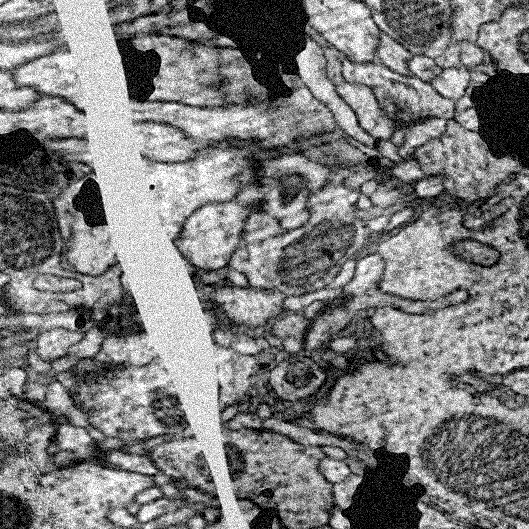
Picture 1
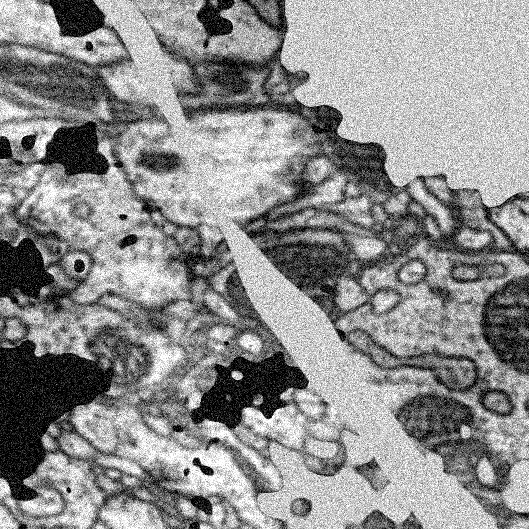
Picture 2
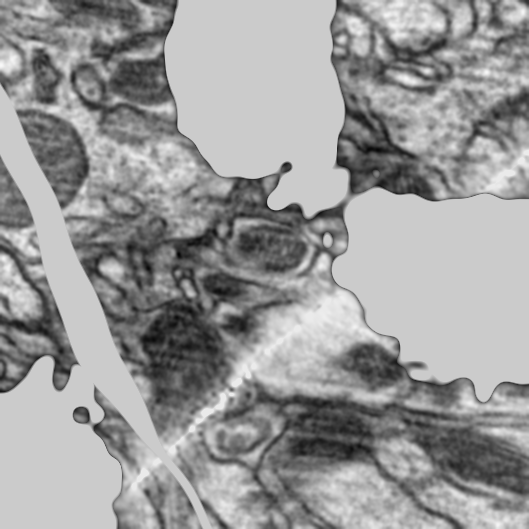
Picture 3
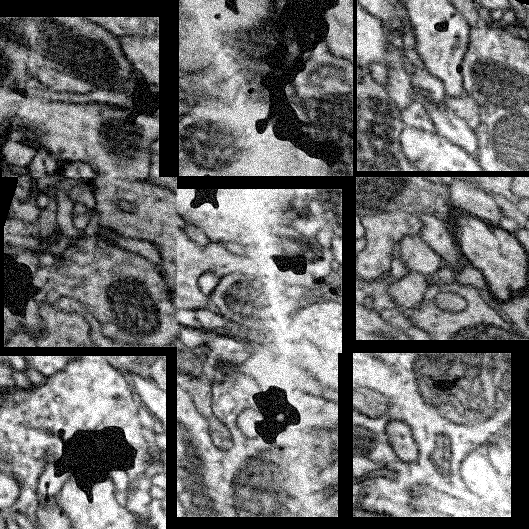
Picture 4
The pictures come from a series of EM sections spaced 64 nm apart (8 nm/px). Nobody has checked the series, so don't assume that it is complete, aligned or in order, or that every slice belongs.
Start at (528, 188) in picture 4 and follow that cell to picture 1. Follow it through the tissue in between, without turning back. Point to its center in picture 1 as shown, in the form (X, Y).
(452, 85)

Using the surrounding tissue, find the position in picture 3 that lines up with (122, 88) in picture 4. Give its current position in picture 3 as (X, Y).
(440, 434)

